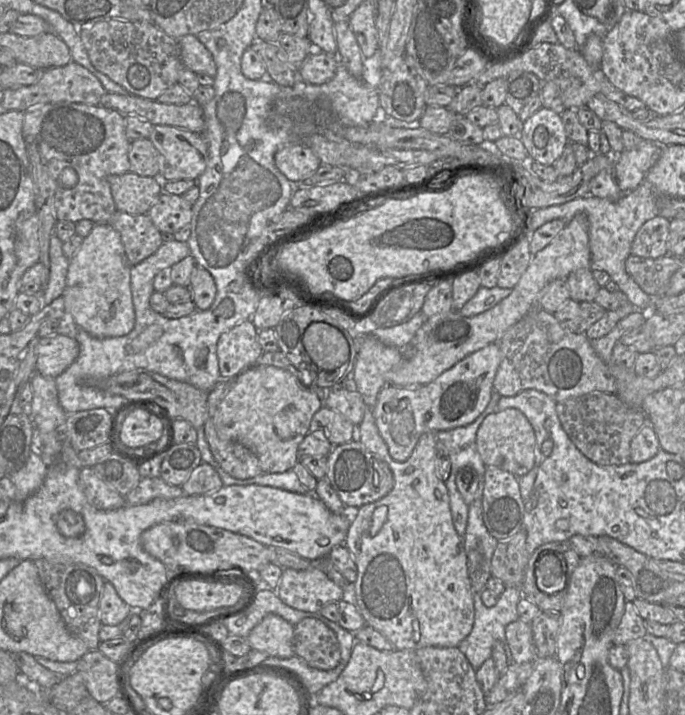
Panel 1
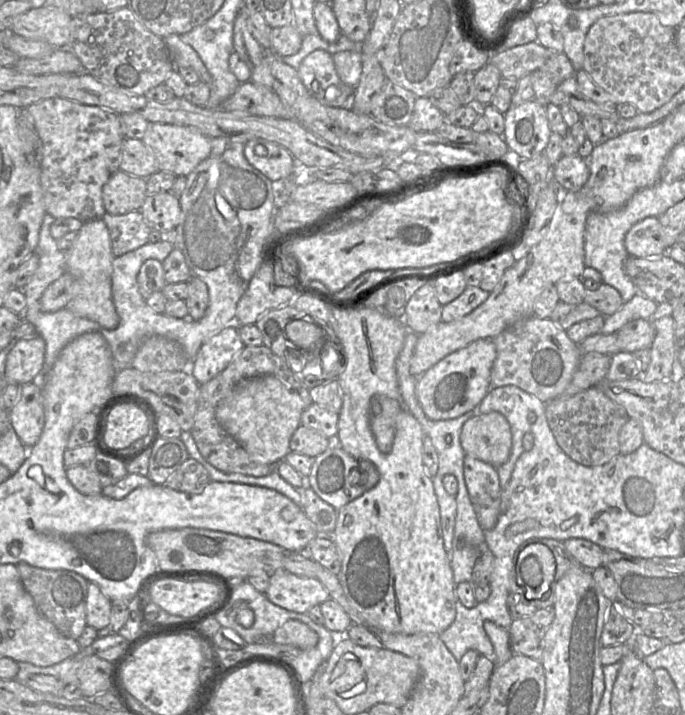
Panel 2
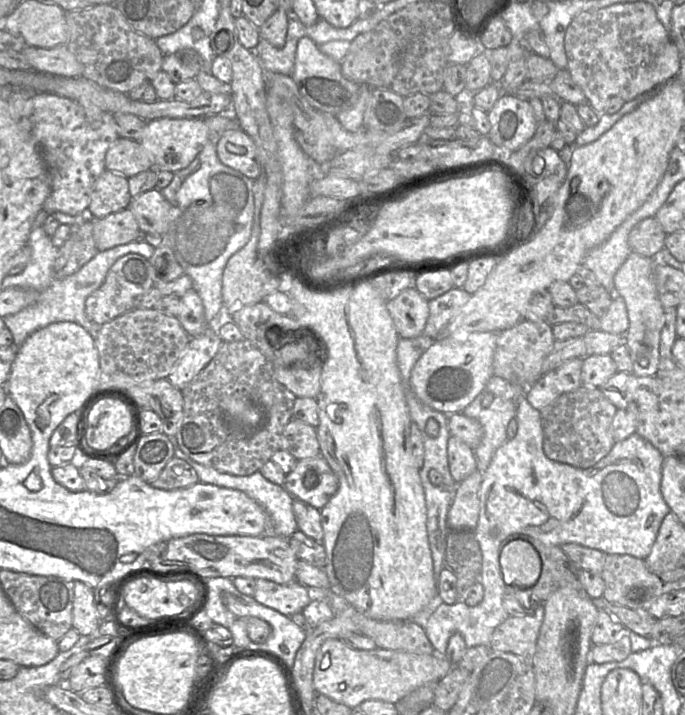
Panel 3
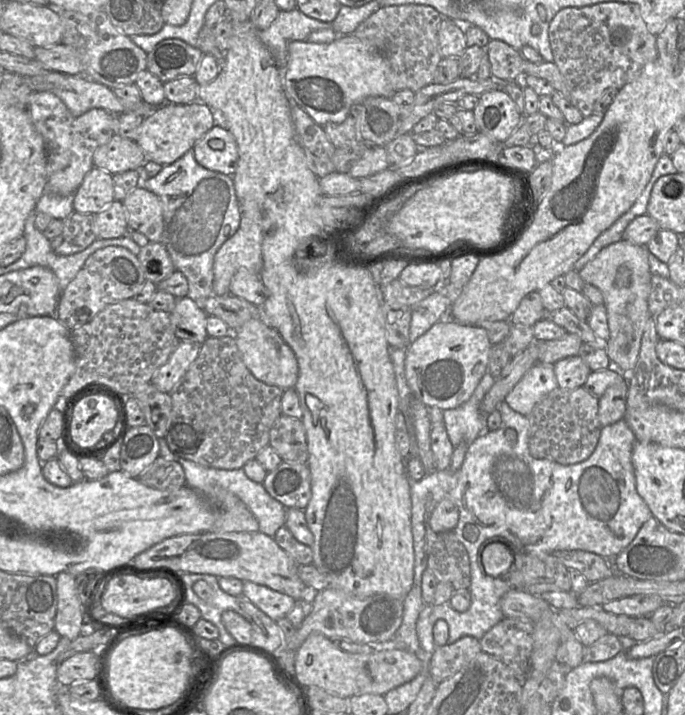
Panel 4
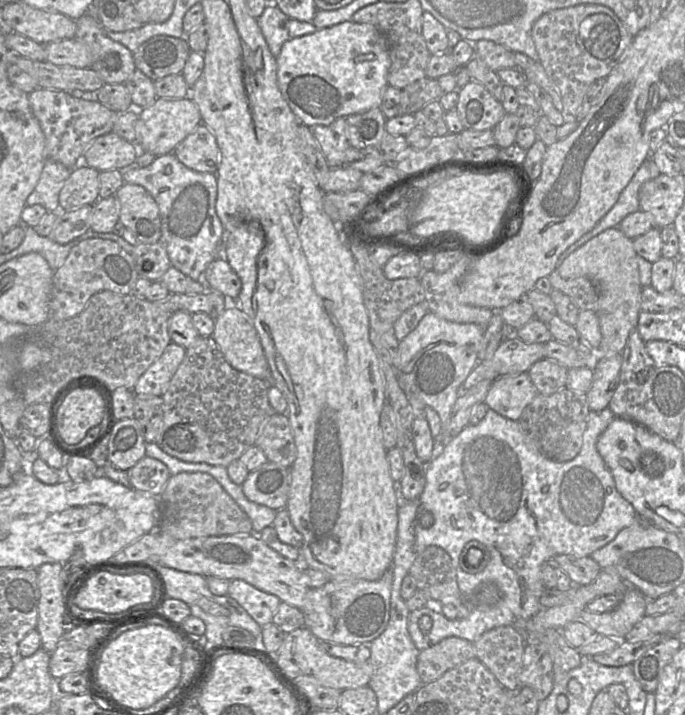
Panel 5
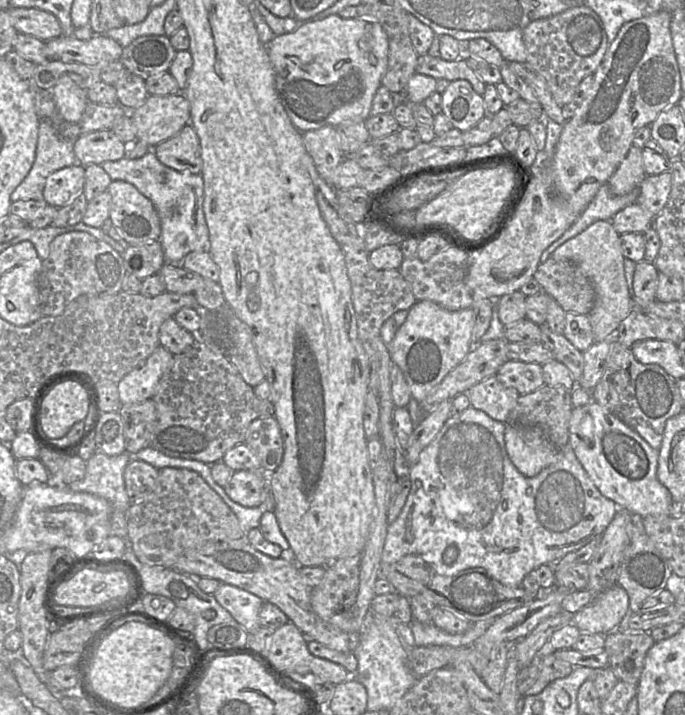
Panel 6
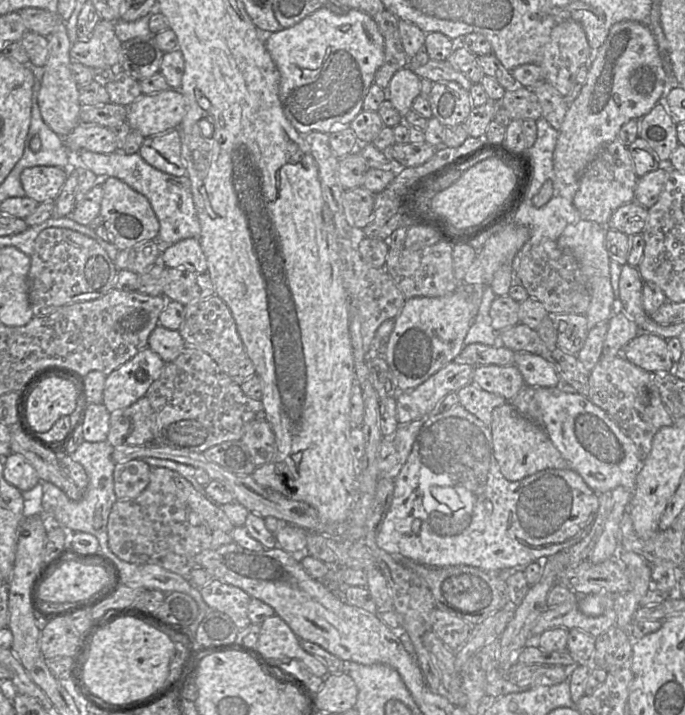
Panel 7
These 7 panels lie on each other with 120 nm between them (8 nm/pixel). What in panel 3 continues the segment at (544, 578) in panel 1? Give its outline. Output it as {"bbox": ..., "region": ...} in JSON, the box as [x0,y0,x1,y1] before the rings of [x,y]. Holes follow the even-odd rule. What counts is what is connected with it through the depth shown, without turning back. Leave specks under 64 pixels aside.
{"bbox":[499,540,541,595],"region":[[[525,540],[505,541],[501,548],[499,564],[505,591],[511,595],[523,594],[516,588],[533,586],[541,574],[541,558],[531,543]]]}

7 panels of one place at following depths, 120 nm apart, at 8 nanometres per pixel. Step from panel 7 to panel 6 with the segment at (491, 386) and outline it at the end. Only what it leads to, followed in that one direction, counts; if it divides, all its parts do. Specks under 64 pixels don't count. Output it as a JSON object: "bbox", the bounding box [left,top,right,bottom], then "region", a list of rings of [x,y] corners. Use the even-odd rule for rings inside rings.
{"bbox":[495,361,545,395],"region":[[[507,361],[495,377],[508,387],[515,388],[520,395],[532,393],[545,386],[542,365],[521,361]]]}

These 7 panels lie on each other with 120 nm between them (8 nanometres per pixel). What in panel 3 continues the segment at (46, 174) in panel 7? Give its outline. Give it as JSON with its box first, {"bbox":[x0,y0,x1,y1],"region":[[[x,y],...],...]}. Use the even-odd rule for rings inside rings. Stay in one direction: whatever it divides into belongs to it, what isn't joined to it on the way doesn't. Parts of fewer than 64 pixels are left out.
{"bbox":[87,170,132,218],"region":[[[104,170],[95,180],[87,209],[89,218],[102,218],[129,208],[132,196],[128,177]]]}

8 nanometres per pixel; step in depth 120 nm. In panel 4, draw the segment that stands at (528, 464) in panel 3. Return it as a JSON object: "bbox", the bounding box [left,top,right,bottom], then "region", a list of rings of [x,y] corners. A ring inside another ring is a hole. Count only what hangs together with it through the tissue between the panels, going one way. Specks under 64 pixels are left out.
{"bbox":[416,401,652,653],"region":[[[504,401],[497,406],[497,410],[501,416],[501,426],[499,429],[491,431],[488,430],[476,440],[466,446],[466,453],[463,463],[460,468],[456,471],[451,469],[446,470],[435,470],[427,474],[431,474],[431,478],[436,478],[440,481],[442,494],[443,489],[446,487],[447,490],[454,490],[455,501],[451,501],[459,510],[459,521],[457,526],[452,530],[458,541],[466,548],[469,560],[470,560],[470,586],[469,591],[471,594],[471,603],[470,607],[465,612],[458,612],[454,610],[449,603],[443,603],[442,605],[425,605],[419,613],[419,616],[416,621],[416,633],[419,640],[420,647],[427,653],[432,653],[435,650],[435,642],[433,638],[433,626],[438,620],[443,620],[448,624],[449,636],[448,644],[452,644],[463,636],[471,636],[476,639],[481,639],[483,635],[490,630],[494,625],[500,622],[505,616],[503,615],[499,601],[503,594],[510,590],[508,573],[500,577],[492,577],[487,575],[480,566],[480,549],[482,549],[486,544],[493,543],[496,541],[501,541],[511,548],[513,552],[521,551],[529,554],[537,553],[552,553],[555,550],[582,550],[587,552],[595,553],[605,559],[614,559],[623,549],[625,549],[635,538],[641,526],[652,517],[652,513],[641,498],[636,490],[636,481],[634,468],[632,465],[631,457],[632,451],[635,443],[637,442],[635,435],[627,425],[626,421],[620,420],[614,424],[604,426],[601,428],[600,437],[598,444],[589,458],[586,460],[572,465],[562,465],[555,461],[548,459],[537,459],[531,456],[528,448],[528,435],[530,423],[527,416],[521,415],[518,412],[514,411],[507,403]]]}

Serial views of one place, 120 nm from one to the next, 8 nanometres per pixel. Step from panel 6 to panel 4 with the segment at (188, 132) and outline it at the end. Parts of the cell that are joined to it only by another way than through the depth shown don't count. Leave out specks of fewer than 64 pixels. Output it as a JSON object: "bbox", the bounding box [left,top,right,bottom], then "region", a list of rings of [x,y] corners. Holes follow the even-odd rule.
{"bbox":[192,126,238,176],"region":[[[213,126],[192,149],[196,162],[208,170],[232,176],[237,168],[238,149],[233,134],[219,126]],[[219,139],[224,142],[222,150],[212,149],[209,140]]]}

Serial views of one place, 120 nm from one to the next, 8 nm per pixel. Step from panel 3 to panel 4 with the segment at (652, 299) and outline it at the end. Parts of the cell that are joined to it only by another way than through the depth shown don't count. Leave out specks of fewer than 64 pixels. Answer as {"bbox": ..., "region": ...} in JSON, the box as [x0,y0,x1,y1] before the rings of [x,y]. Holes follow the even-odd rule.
{"bbox":[580,239,653,378],"region":[[[621,239],[603,248],[593,260],[589,261],[580,271],[581,278],[597,287],[604,296],[610,336],[606,343],[602,343],[615,370],[622,372],[627,378],[637,363],[641,339],[645,326],[653,318],[648,309],[648,297],[651,289],[651,272],[648,261],[648,250],[644,246],[636,245],[626,239]]]}

